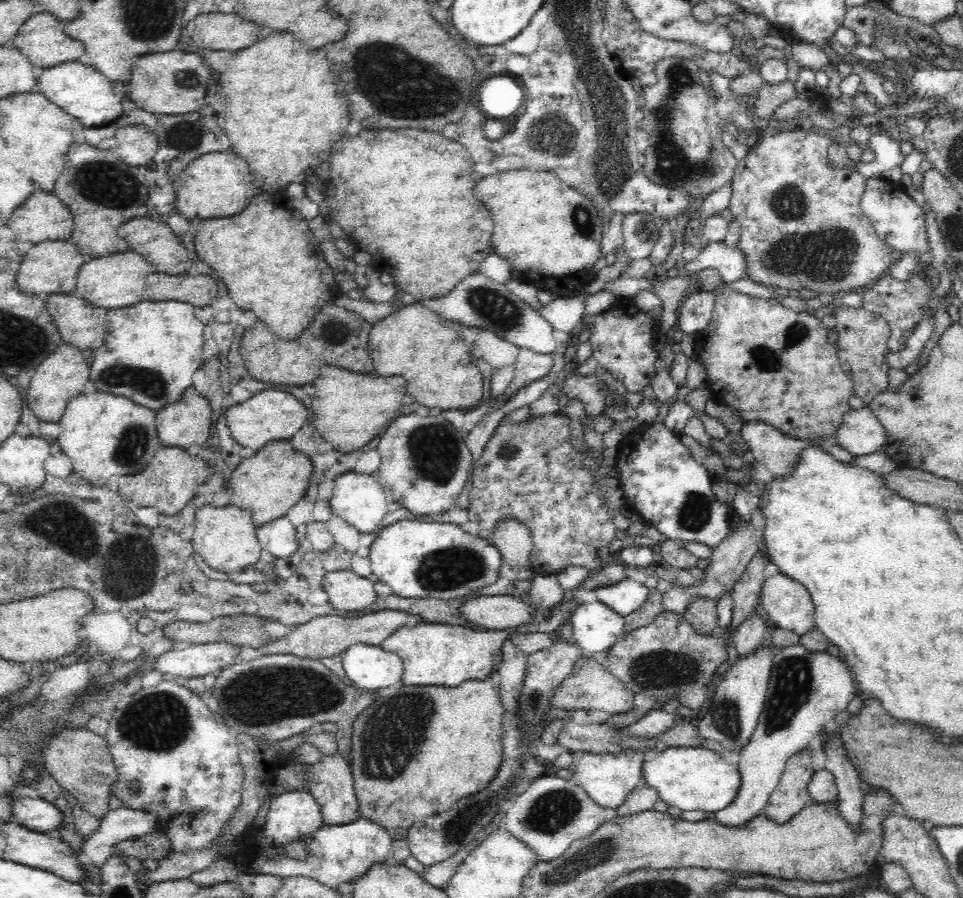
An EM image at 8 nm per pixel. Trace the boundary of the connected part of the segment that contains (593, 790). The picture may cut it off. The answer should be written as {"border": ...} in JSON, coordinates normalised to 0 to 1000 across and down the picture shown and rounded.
{"border":[[[655,832],[642,835],[640,840],[603,839],[592,870],[602,874],[623,898],[640,900],[647,894],[660,875],[667,872],[666,855],[670,837],[671,835],[658,835]]]}

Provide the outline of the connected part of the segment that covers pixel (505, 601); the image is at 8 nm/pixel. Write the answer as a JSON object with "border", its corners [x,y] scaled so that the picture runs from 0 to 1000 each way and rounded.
{"border":[[[528,663],[498,664],[476,675],[476,687],[496,700],[532,703],[552,688],[552,678],[545,666]]]}

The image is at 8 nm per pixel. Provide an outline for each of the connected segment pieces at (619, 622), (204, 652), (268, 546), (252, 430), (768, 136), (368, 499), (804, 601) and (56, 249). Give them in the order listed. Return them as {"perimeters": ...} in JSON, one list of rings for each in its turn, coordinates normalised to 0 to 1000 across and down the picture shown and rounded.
{"perimeters":[[[[623,669],[600,671],[592,686],[594,710],[602,728],[631,726],[645,708],[649,688]]],[[[236,715],[189,718],[168,728],[161,736],[161,746],[179,754],[211,754],[243,742],[249,720]]],[[[289,577],[266,590],[267,601],[285,621],[299,621],[309,610],[308,594],[302,580]]],[[[276,434],[272,439],[262,441],[260,445],[251,450],[238,452],[232,461],[237,479],[241,481],[241,487],[248,497],[262,499],[268,504],[277,492],[299,491],[314,477],[314,472],[320,465],[320,457],[316,450],[299,437],[289,437],[289,434]]],[[[798,139],[789,144],[787,158],[776,165],[773,177],[762,187],[759,237],[766,246],[769,264],[765,276],[774,285],[774,305],[787,316],[804,316],[810,321],[839,321],[852,329],[892,324],[911,313],[929,290],[926,276],[908,256],[893,232],[899,199],[891,189],[862,186],[859,165],[863,154],[847,144],[810,144]]],[[[363,524],[350,530],[347,535],[349,535],[348,542],[342,556],[346,572],[351,573],[360,584],[368,586],[375,595],[389,596],[397,586],[397,579],[401,575],[404,561],[400,546],[393,533],[387,529]]],[[[812,638],[794,645],[787,669],[807,699],[820,702],[820,704],[826,704],[831,709],[848,699],[845,671],[843,671],[839,658],[837,658],[837,654]]],[[[46,268],[36,272],[25,284],[25,292],[19,301],[19,321],[31,331],[48,331],[53,327],[75,327],[79,318],[79,305],[89,286],[72,268]]]]}

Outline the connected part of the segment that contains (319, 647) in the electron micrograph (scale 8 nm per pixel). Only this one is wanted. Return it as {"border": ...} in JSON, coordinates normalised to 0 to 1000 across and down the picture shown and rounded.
{"border":[[[415,679],[388,680],[380,686],[356,688],[341,685],[330,686],[319,694],[309,696],[303,706],[290,707],[290,712],[274,719],[277,729],[305,729],[312,733],[345,733],[354,729],[362,719],[379,717],[393,719],[414,699],[422,697],[424,683]]]}

